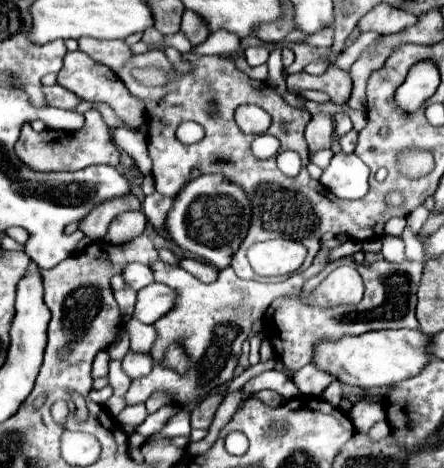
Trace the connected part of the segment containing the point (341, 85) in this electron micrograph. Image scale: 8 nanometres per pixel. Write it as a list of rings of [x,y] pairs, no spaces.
[[[331,66],[323,76],[309,76],[305,72],[291,74],[287,78],[289,90],[321,90],[331,96],[335,104],[347,104],[351,94],[351,76],[345,70],[339,70],[337,66]]]

